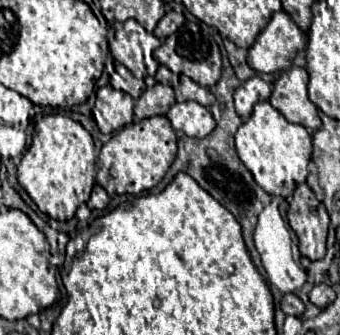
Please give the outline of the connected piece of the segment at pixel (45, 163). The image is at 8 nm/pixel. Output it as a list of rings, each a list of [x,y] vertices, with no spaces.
[[[49,114],[43,120],[39,120],[35,126],[33,142],[31,142],[29,150],[25,152],[21,164],[17,166],[17,180],[43,214],[47,214],[49,218],[55,218],[55,220],[71,220],[75,216],[77,208],[89,200],[91,188],[95,184],[95,158],[97,156],[95,156],[93,138],[79,122],[71,120],[69,116]]]

